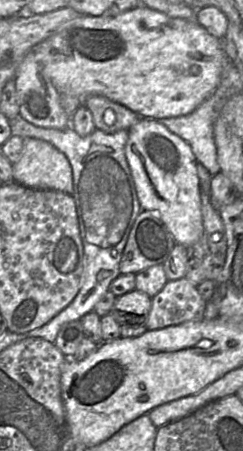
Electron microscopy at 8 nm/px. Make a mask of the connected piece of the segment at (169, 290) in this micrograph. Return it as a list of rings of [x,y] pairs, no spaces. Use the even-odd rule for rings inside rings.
[[[188,279],[168,280],[152,297],[145,326],[147,330],[156,330],[188,321],[200,321],[204,319],[206,306],[207,301]]]

